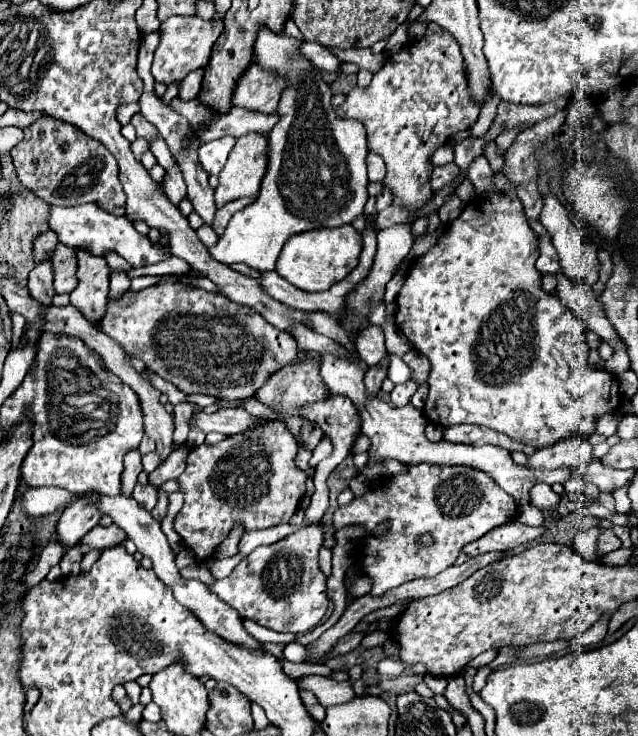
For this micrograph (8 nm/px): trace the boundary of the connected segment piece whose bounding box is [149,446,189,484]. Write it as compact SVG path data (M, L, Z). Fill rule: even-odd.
M179 446L163 464L159 470L149 474L149 482L151 484L163 484L171 478L179 478L185 468L187 468L187 454L189 454L189 446Z

